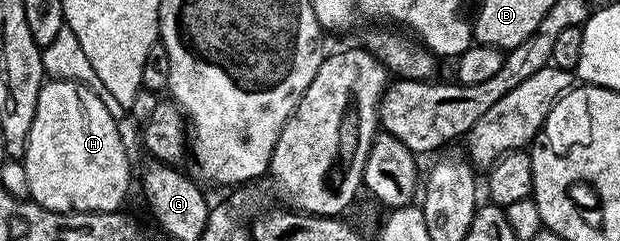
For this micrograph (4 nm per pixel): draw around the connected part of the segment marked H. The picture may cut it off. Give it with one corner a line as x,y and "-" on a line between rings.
62,78
43,81
40,100
36,100
32,132
28,132
26,157
21,159
24,172
28,172
28,188
33,202
52,212
108,212
119,209
130,190
130,158
126,155
126,142
118,126
119,119
104,108
96,92

